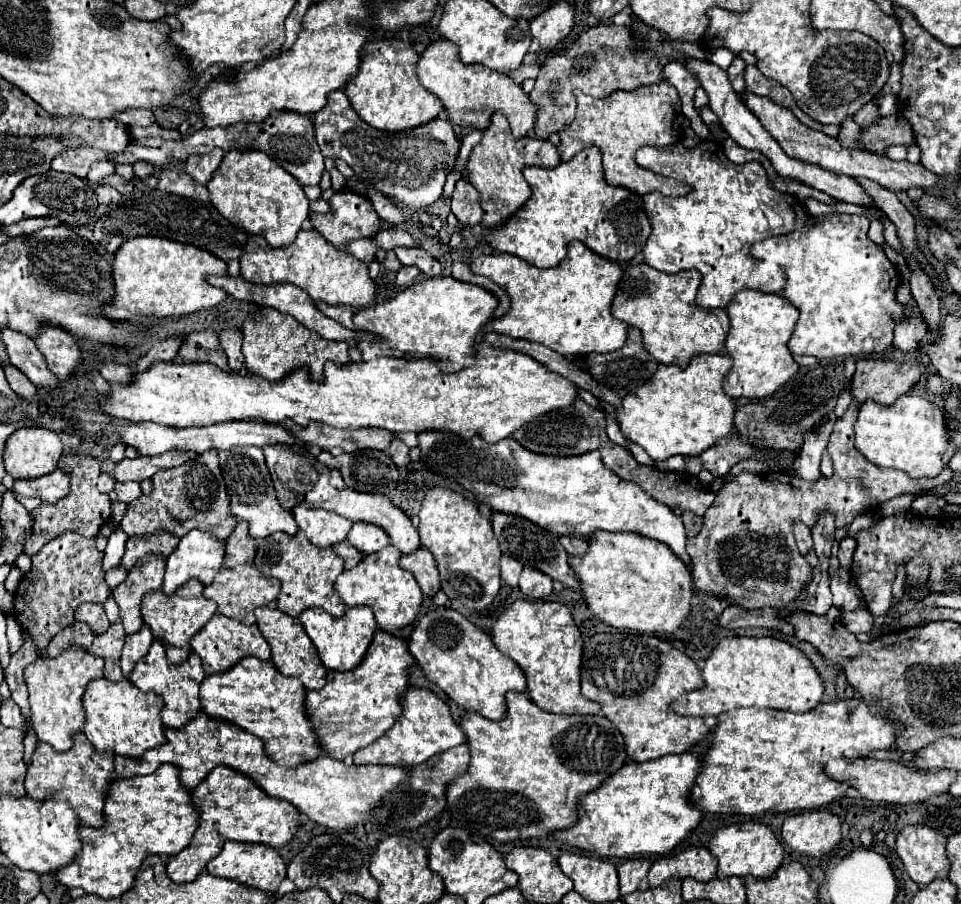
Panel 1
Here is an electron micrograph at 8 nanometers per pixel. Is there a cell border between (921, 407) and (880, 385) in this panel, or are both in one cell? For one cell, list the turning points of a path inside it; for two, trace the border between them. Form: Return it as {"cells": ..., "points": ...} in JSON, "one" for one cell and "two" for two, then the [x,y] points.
{"cells":"two","points":[[858,407],[867,400],[889,405],[895,403],[897,398],[911,392]]}

